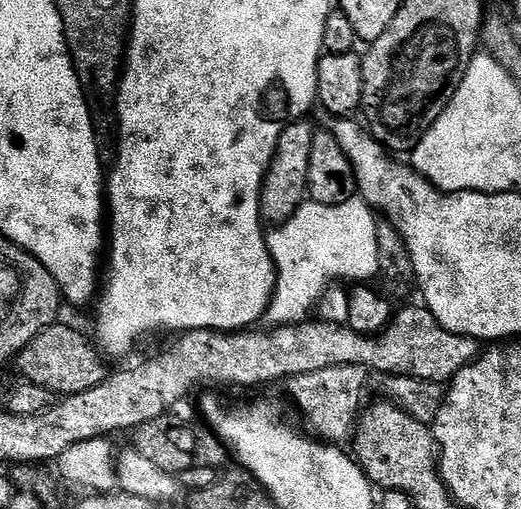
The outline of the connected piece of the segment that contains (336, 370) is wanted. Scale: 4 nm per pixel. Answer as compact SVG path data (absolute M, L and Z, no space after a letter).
M341 365L324 367L324 371L312 371L308 375L296 375L289 378L288 386L295 403L302 408L307 423L319 438L330 443L346 443L355 436L356 426L367 404L366 377L367 370L358 365Z

